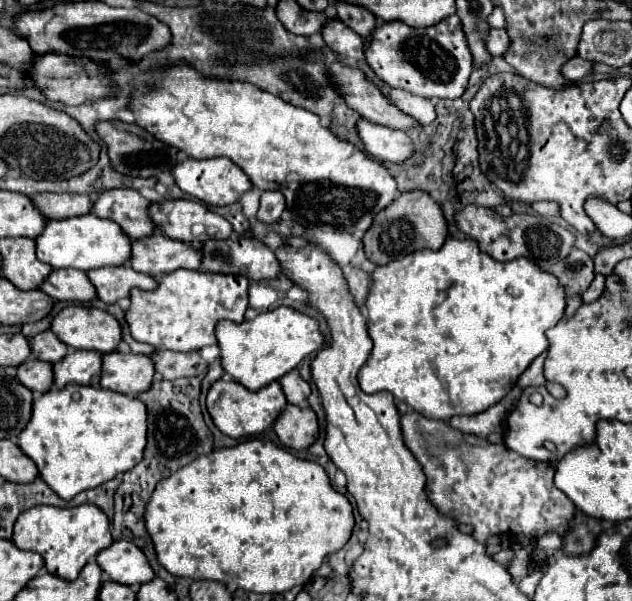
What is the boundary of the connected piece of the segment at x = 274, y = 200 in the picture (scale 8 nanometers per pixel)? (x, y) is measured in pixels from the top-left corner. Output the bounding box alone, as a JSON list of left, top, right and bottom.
[257,191,285,223]

